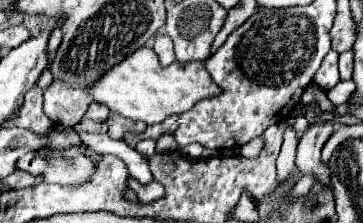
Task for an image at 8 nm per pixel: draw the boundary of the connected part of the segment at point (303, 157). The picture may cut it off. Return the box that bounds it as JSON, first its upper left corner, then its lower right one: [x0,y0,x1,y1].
[297,120,333,186]

